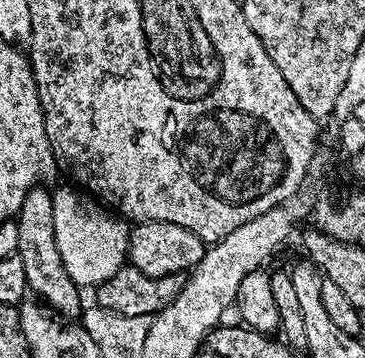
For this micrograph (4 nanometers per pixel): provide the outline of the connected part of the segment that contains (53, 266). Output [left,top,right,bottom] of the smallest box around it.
[16,185,84,321]

